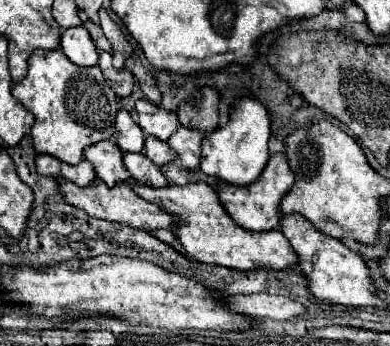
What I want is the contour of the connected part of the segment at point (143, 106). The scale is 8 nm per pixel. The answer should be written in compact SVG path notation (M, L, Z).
M137 101L135 109L137 109L137 123L145 135L153 135L159 141L167 141L179 129L175 113L169 113L159 105L153 105L149 101Z

